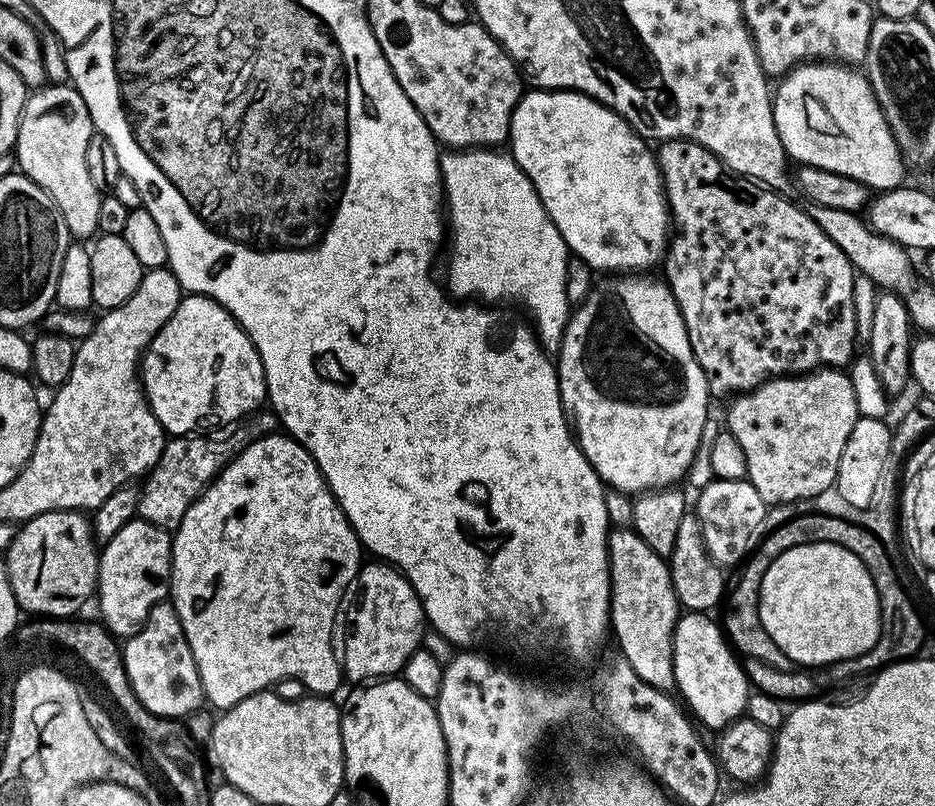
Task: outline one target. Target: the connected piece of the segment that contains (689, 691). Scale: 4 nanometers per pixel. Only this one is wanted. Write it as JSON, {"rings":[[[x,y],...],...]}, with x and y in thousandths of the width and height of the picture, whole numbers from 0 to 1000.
{"rings":[[[733,758],[723,772],[719,815],[723,859],[732,862],[735,882],[755,902],[769,906],[797,887],[802,847],[793,820],[787,820],[788,810],[781,803],[773,778],[761,767],[752,759]]]}

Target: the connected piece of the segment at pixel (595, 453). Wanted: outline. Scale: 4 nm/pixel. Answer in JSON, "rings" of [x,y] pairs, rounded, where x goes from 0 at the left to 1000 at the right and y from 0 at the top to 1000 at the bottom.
{"rings":[[[650,340],[639,346],[632,365],[620,377],[615,378],[614,386],[609,391],[607,403],[601,414],[597,445],[594,448],[595,465],[599,469],[599,493],[603,500],[603,510],[610,517],[616,550],[620,552],[622,563],[651,607],[673,613],[688,613],[728,599],[726,596],[735,588],[736,579],[739,578],[740,569],[743,568],[744,560],[749,556],[749,545],[753,541],[753,525],[757,521],[757,496],[759,498],[753,460],[742,444],[742,434],[738,429],[734,400],[729,395],[719,359],[709,346],[696,347],[693,342],[696,341]]]}

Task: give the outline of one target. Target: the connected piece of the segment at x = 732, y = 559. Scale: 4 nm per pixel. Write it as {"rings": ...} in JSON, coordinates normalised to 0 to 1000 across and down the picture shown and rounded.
{"rings":[[[761,593],[758,597],[744,620],[744,645],[749,649],[749,665],[753,669],[753,680],[766,700],[790,701],[801,689],[802,676],[810,669],[809,659],[817,655],[817,639],[821,636],[822,627],[815,623],[815,613],[806,608],[799,593]]]}

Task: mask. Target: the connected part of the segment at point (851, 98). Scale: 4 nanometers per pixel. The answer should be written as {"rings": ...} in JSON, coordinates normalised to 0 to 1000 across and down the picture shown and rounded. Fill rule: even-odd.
{"rings":[[[865,77],[851,81],[831,104],[834,105],[829,105],[826,127],[828,156],[839,187],[852,205],[865,203],[892,216],[905,216],[905,221],[922,226],[929,236],[960,233],[968,227],[967,194],[923,88],[902,77]]]}

